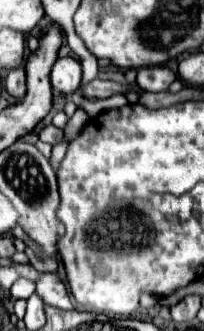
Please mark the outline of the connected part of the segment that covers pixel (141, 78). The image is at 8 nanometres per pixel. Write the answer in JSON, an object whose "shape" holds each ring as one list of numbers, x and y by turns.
{"shape":[[152,66,152,68,140,68,136,84,144,92,162,92,168,90,168,86,176,80,176,74,166,66]]}

